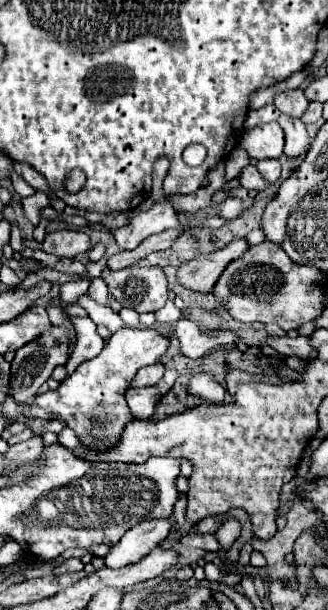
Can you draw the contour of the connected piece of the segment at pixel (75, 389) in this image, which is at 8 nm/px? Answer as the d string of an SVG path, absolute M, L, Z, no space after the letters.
M121 328L117 330L109 342L103 346L101 354L83 362L69 378L65 378L61 382L61 386L57 390L47 390L43 394L39 394L31 408L25 412L25 416L33 416L33 418L59 418L63 420L69 428L73 428L79 436L79 442L89 444L89 446L109 446L111 442L115 442L115 438L121 434L121 426L125 426L125 422L85 422L85 414L91 414L95 406L105 404L107 412L123 412L125 404L125 390L131 384L133 376L137 374L139 368L155 364L161 360L161 356L167 352L171 336L175 334L175 330L169 330L167 336L163 336L157 328Z

